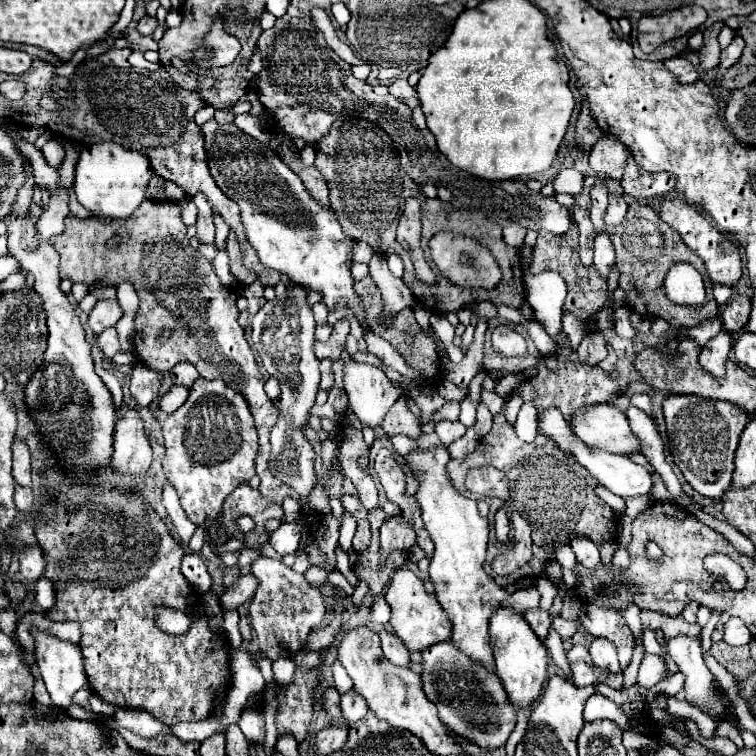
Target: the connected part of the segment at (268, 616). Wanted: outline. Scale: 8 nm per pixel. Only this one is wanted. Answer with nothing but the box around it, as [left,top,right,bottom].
[249,556,327,660]

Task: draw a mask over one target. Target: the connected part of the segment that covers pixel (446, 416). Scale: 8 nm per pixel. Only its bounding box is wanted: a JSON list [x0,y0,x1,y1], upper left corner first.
[429,402,459,422]

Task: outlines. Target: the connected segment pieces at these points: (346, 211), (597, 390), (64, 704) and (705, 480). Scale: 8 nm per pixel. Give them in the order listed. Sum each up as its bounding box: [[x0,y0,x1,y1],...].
[[315,116,423,254],[505,360,625,424],[35,632,87,708],[663,396,747,498]]

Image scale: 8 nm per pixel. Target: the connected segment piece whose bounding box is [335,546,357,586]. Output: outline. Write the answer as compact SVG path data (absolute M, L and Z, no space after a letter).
M337 546L335 548L335 556L337 556L337 568L339 568L339 572L355 586L357 584L357 578L351 574L351 564L349 564L349 558L347 558L347 554L343 552L343 548L341 546Z

